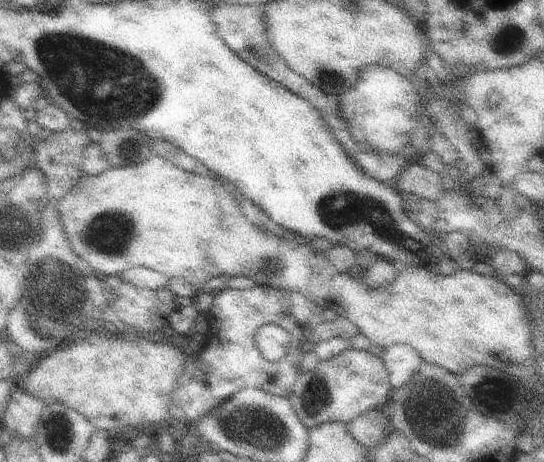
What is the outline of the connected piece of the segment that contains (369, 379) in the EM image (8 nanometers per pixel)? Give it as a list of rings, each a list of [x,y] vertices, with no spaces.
[[[349,347],[337,357],[319,361],[315,369],[301,373],[291,387],[291,395],[287,397],[287,401],[303,427],[311,429],[321,423],[349,423],[361,413],[387,409],[393,391],[395,389],[391,387],[383,361],[369,351]]]

